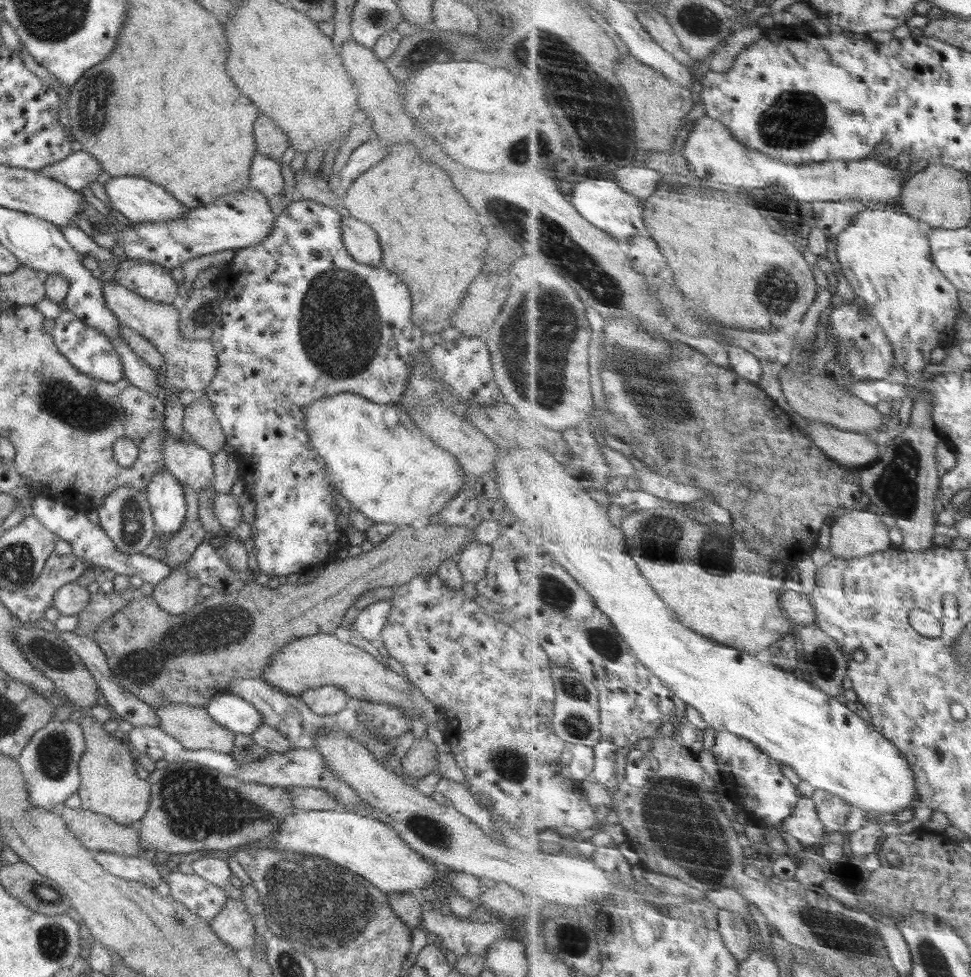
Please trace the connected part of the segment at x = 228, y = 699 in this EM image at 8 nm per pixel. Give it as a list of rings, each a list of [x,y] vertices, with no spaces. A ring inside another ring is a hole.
[[[228,690],[214,696],[205,709],[218,725],[234,734],[252,736],[263,724],[262,714],[252,704]]]

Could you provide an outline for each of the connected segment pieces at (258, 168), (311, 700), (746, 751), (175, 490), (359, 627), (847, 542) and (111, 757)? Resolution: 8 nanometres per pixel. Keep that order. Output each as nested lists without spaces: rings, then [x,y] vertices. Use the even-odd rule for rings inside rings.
[[[260,153],[254,154],[250,172],[249,189],[262,192],[268,199],[284,192],[284,178],[282,178],[281,164]]]
[[[334,685],[306,689],[300,696],[307,707],[319,715],[334,715],[352,704],[344,690]]]
[[[720,731],[712,750],[719,770],[726,774],[726,782],[738,790],[742,806],[749,811],[753,821],[767,828],[781,825],[794,814],[798,802],[802,800],[800,788],[785,775],[784,764],[770,753],[762,750],[753,740],[729,731]]]
[[[168,470],[154,474],[146,488],[146,498],[151,508],[151,515],[166,537],[176,534],[186,522],[186,501],[183,486]]]
[[[388,600],[377,601],[366,606],[356,616],[356,620],[352,624],[352,630],[355,631],[354,635],[368,642],[374,642],[384,629],[390,610],[391,602]]]
[[[868,507],[843,513],[832,523],[830,529],[832,531],[830,550],[835,557],[857,559],[895,547],[891,528],[884,524],[881,513],[874,512],[874,509],[870,512]]]
[[[80,710],[73,712],[73,717],[69,720],[74,720],[81,729],[84,740],[86,740],[86,749],[80,757],[79,773],[81,778],[80,787],[77,793],[81,800],[81,806],[97,812],[98,814],[108,816],[122,825],[139,825],[146,811],[149,809],[151,790],[150,783],[147,780],[139,778],[137,775],[138,769],[134,764],[134,760],[128,745],[125,745],[119,738],[114,738],[110,733],[104,730],[104,725],[99,724],[92,716],[82,715]]]

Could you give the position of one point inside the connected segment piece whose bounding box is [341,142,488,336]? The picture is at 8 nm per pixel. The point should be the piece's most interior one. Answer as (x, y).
(430, 238)

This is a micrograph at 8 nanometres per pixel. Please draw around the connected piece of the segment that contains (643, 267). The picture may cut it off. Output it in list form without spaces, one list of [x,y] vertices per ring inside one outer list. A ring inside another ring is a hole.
[[[638,235],[630,240],[629,258],[633,261],[635,270],[645,276],[659,276],[668,266],[658,242],[651,236]]]

